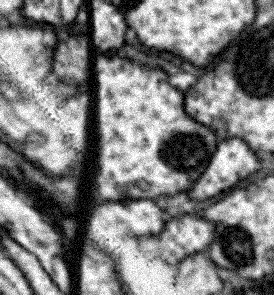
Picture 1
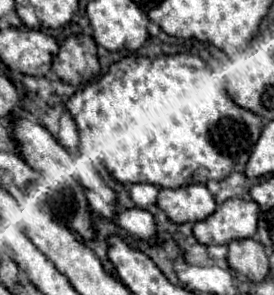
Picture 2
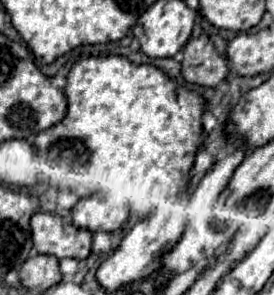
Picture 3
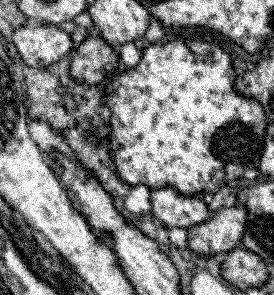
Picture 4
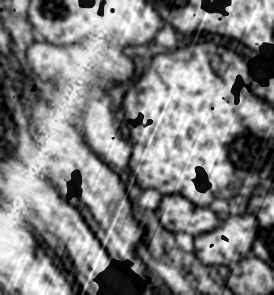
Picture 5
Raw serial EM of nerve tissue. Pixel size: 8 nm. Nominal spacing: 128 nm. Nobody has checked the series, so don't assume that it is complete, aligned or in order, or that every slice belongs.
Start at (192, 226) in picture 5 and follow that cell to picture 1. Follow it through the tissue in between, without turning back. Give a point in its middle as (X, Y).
(125, 218)

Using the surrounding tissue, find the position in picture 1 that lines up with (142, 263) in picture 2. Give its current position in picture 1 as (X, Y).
(107, 280)

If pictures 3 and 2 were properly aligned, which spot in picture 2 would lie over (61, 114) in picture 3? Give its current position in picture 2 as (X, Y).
(237, 94)

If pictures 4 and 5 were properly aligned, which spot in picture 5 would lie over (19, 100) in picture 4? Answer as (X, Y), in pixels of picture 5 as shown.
(24, 117)

